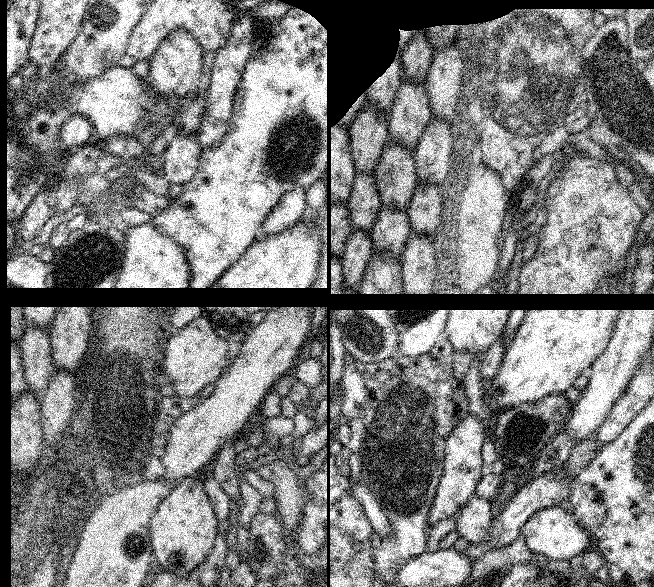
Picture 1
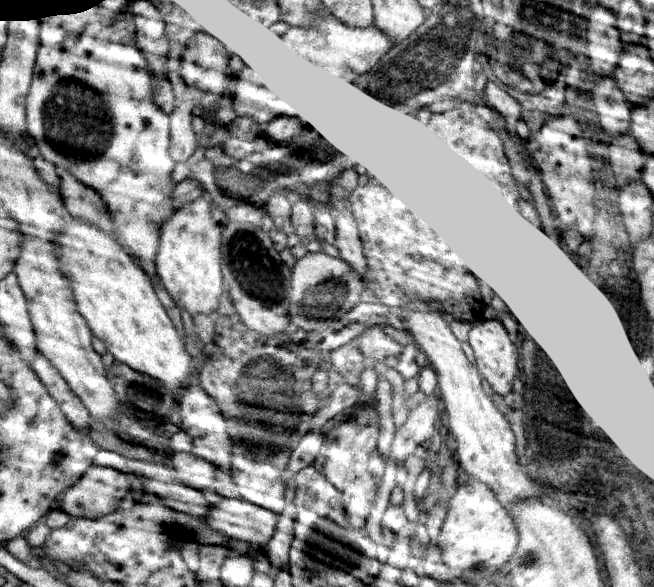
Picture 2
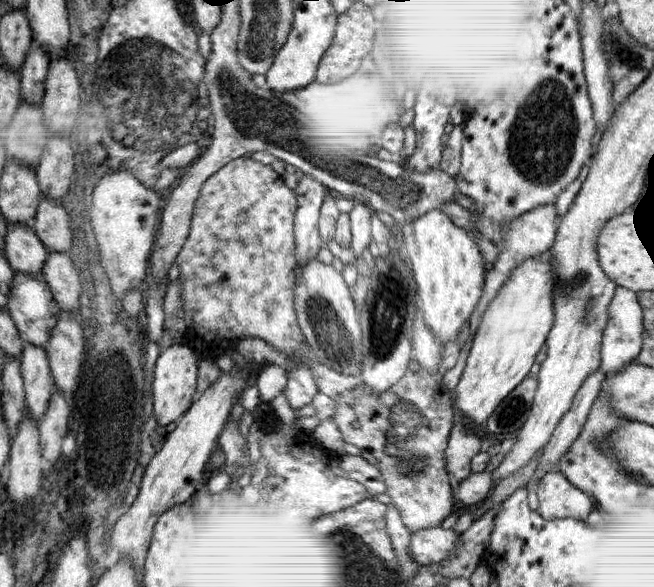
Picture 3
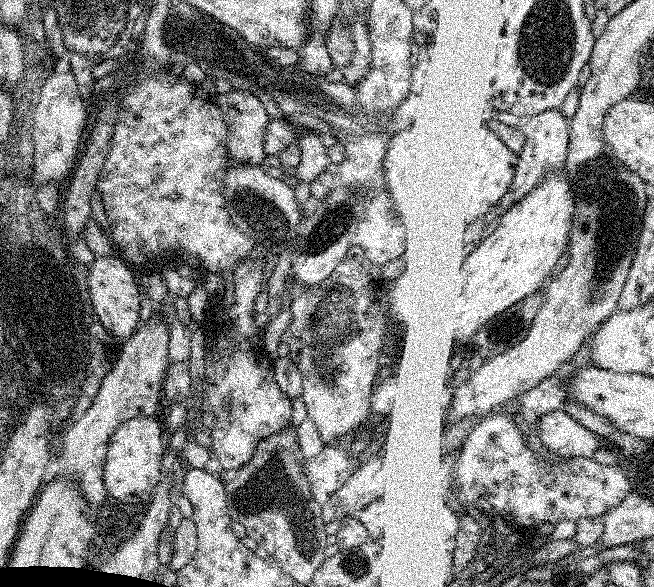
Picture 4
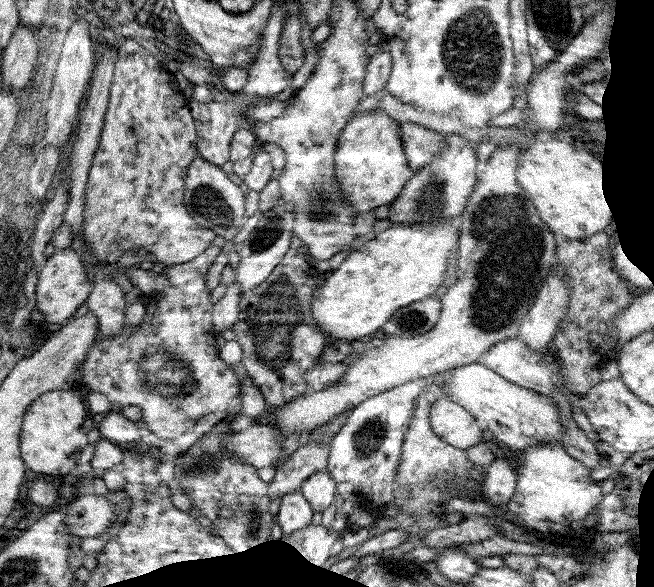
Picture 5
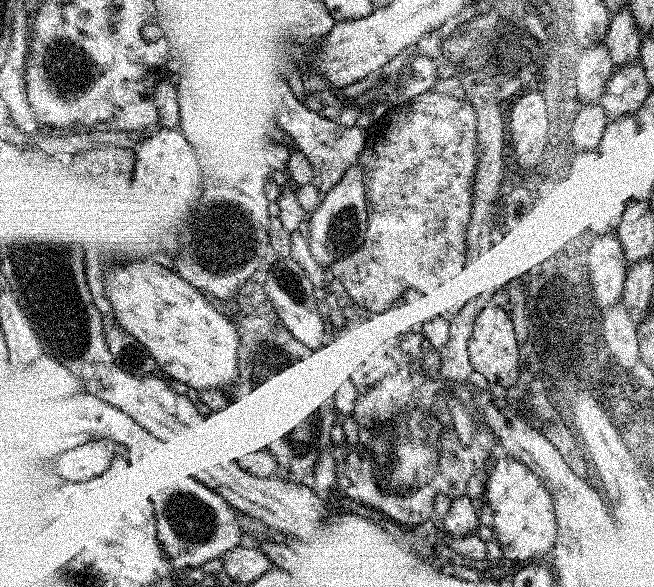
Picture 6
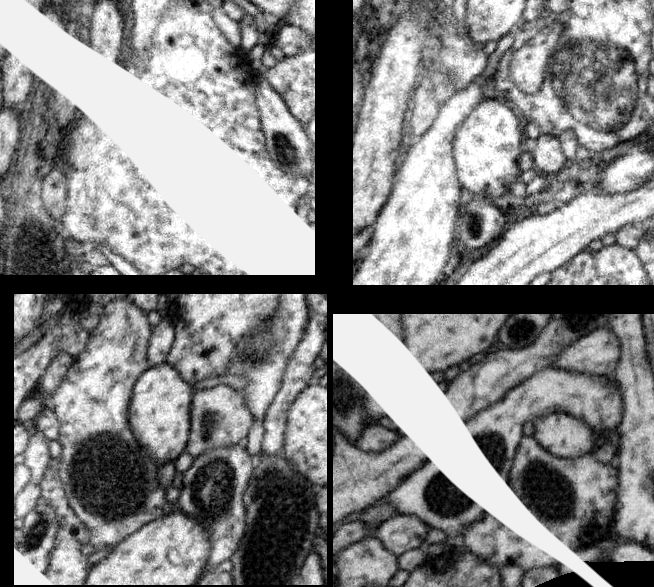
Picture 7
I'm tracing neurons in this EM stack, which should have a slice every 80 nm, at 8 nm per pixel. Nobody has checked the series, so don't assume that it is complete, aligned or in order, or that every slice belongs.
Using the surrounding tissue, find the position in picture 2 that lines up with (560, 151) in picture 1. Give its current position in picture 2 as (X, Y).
(490, 106)

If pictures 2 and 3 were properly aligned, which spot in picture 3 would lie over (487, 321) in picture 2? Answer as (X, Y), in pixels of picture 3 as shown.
(177, 348)

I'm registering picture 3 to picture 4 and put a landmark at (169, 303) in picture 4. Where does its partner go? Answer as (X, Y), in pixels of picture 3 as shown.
(226, 389)

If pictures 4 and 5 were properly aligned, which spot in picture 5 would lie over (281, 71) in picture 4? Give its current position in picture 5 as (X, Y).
(241, 90)

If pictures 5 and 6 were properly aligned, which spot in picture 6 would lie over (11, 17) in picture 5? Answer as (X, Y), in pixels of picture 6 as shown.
(607, 106)

